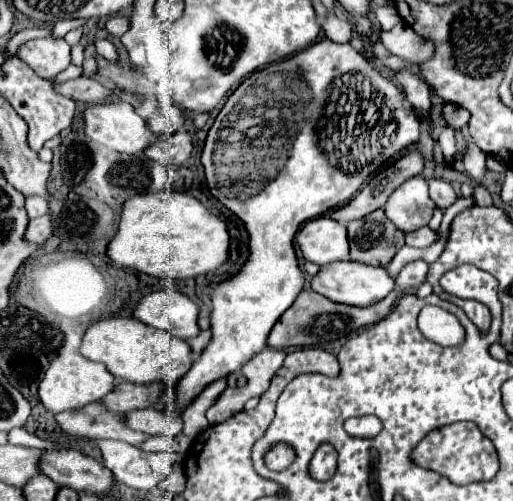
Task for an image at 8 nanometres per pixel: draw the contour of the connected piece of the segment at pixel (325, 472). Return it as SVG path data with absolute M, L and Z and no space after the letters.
M323 443L316 450L310 461L310 468L315 468L315 478L319 481L330 479L336 472L337 453L328 443Z

